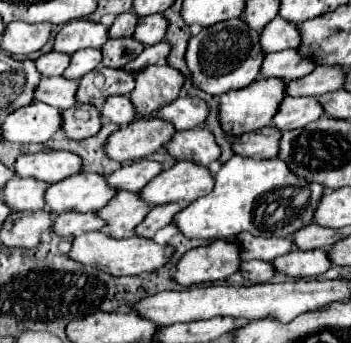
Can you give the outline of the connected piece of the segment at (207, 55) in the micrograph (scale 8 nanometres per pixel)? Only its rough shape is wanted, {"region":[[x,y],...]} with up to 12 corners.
{"region":[[241,17],[201,29],[185,53],[217,97],[259,79],[265,53]]}

